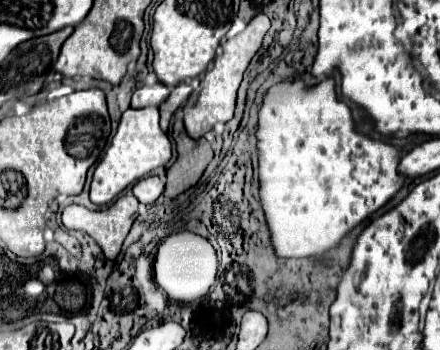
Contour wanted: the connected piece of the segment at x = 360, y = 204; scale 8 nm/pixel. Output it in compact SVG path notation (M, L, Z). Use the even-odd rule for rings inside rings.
M302 79L296 81L284 81L280 85L274 85L266 97L264 97L264 105L260 107L260 117L258 117L258 151L260 151L260 197L262 197L262 207L266 213L266 221L272 233L272 245L278 257L320 257L322 253L334 249L340 239L352 231L352 227L356 227L360 221L364 221L366 217L370 217L374 211L378 211L404 183L404 177L398 173L398 161L400 161L400 149L386 145L382 141L374 141L370 137L364 137L360 133L356 133L354 129L354 121L350 115L350 109L346 103L336 99L336 91L334 91L334 81L332 79L324 79L322 83L314 85L314 87L306 87L302 83Z

